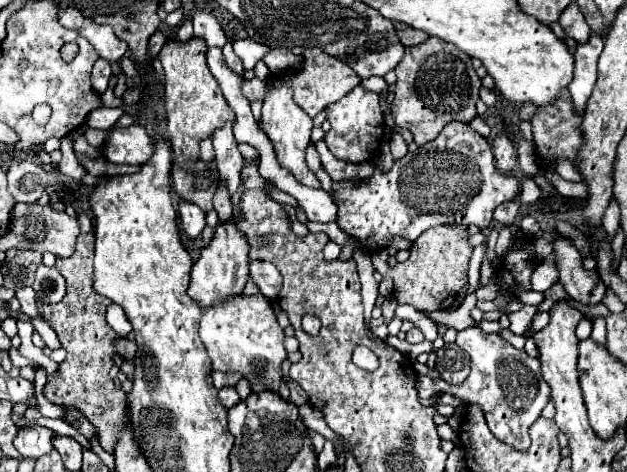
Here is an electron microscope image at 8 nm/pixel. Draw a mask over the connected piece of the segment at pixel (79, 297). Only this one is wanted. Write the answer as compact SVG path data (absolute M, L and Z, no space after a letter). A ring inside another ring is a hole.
M94 231L80 233L76 241L76 249L66 259L56 259L56 269L66 279L66 295L60 303L42 303L36 301L38 315L56 331L62 347L66 349L66 359L58 365L58 371L48 377L44 387L44 397L62 407L78 409L98 431L100 445L112 453L118 429L122 429L122 417L126 415L126 393L114 385L108 377L110 367L114 365L112 353L126 355L126 361L134 363L136 345L128 339L120 339L112 333L106 323L104 311L110 301L98 295L92 287L92 257L94 257ZM114 341L118 341L114 345Z

